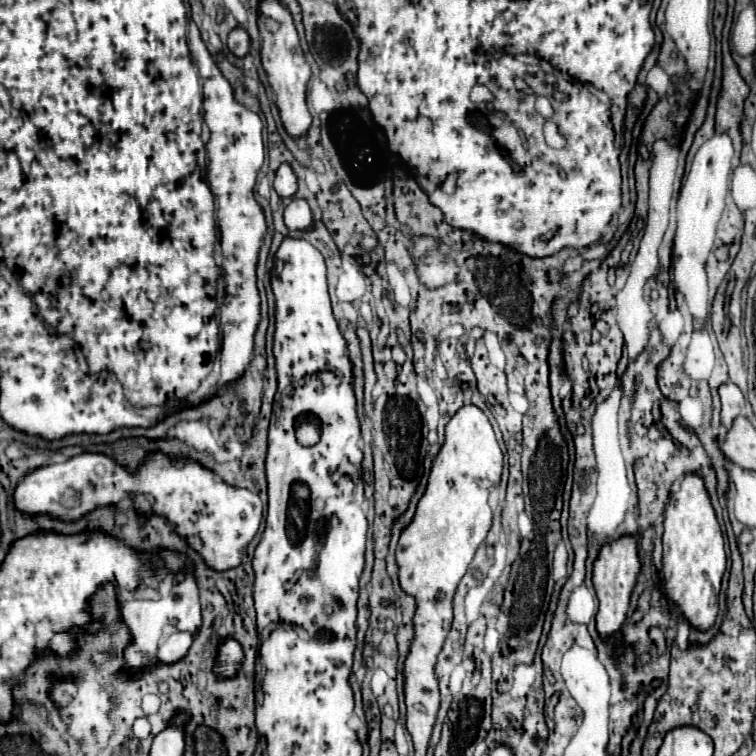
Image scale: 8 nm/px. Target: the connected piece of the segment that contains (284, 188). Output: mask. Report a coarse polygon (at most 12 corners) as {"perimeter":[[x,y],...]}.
{"perimeter":[[290,165],[278,167],[274,189],[281,198],[298,189]]}

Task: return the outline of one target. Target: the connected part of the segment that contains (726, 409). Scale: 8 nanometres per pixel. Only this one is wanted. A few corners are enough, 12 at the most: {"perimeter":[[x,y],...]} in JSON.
{"perimeter":[[732,381],[720,385],[720,411],[724,427],[730,427],[746,403]]}

